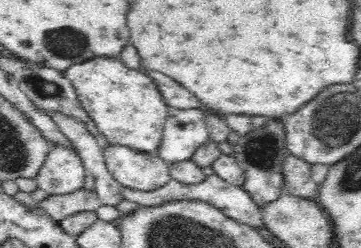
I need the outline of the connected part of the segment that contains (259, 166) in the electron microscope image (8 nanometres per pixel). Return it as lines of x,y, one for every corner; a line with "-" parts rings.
270,119
270,123
266,123
266,127
240,137
240,140
233,145
233,155
245,171
244,183
241,188
250,196
260,211
286,193
282,162
287,153
284,126
280,120
274,119

